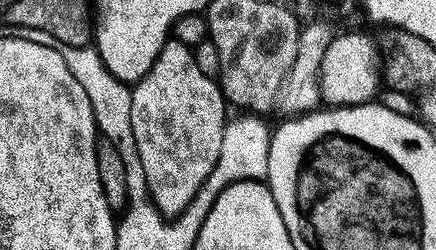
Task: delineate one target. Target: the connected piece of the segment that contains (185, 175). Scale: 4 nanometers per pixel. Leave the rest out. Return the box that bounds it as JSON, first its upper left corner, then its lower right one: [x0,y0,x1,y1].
[131,36,229,220]

